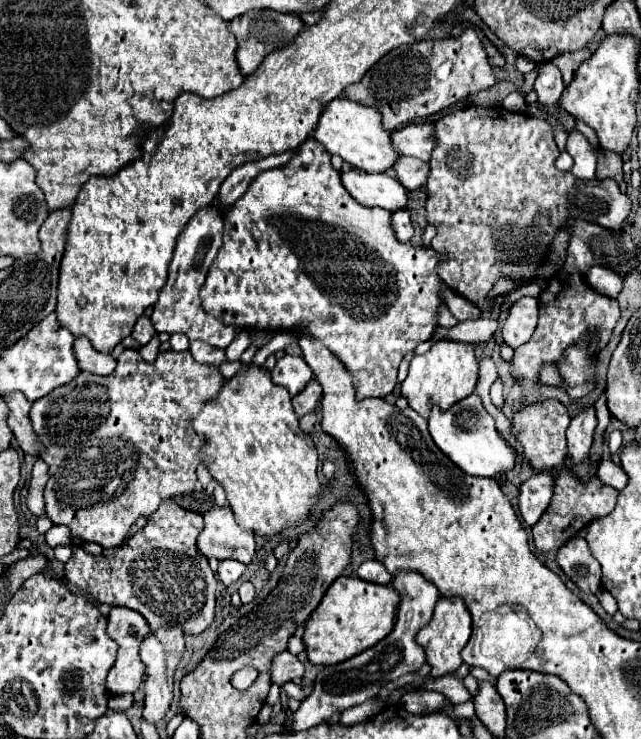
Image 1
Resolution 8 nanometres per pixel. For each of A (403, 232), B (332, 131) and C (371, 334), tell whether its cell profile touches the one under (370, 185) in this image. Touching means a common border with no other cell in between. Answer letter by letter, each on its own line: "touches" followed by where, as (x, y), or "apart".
A: touches (398, 209)
B: touches (368, 172)
C: touches (359, 202)

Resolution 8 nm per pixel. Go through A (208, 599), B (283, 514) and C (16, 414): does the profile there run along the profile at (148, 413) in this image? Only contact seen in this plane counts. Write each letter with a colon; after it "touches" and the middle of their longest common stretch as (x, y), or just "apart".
A: touches (158, 506)
B: touches (195, 416)
C: touches (34, 431)

